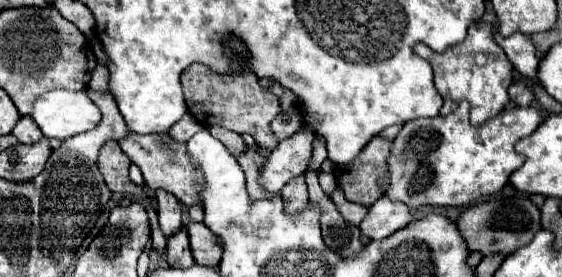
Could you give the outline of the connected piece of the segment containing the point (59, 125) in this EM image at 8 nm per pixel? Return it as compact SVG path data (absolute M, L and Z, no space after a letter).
M51 90L45 92L29 114L47 138L71 138L93 130L101 122L101 110L87 92Z

